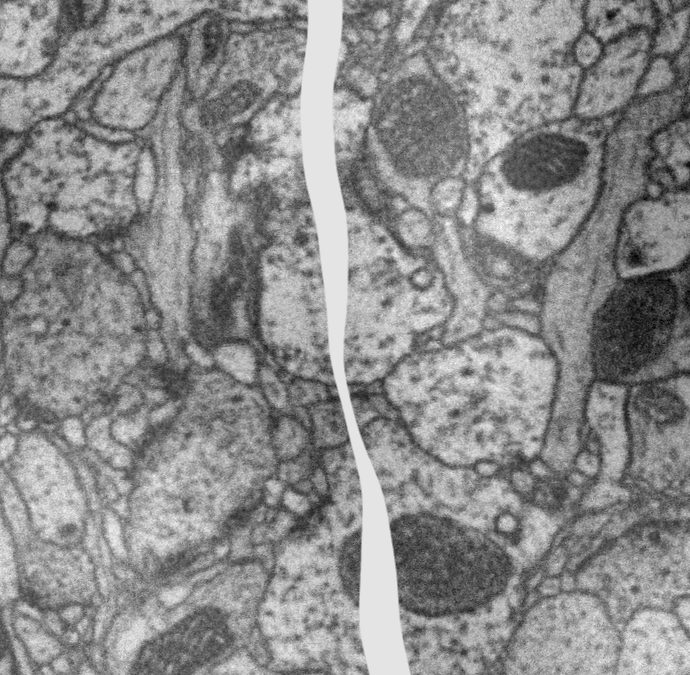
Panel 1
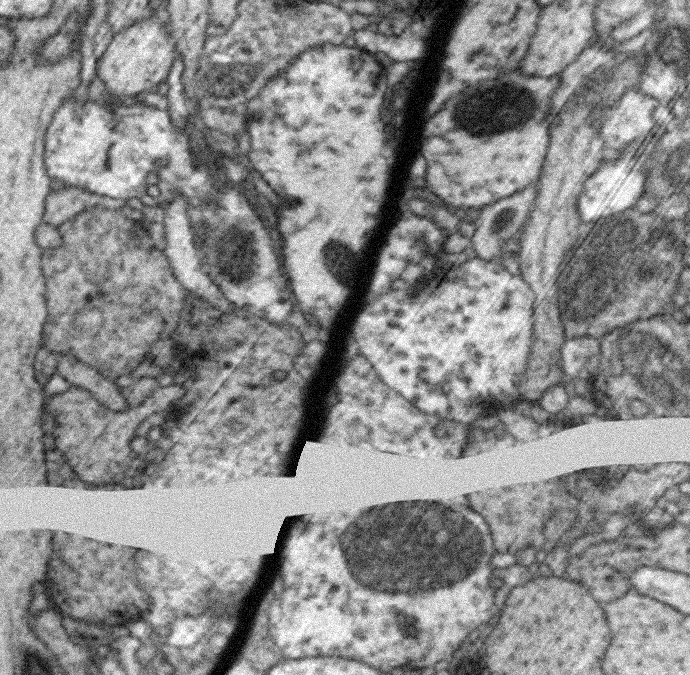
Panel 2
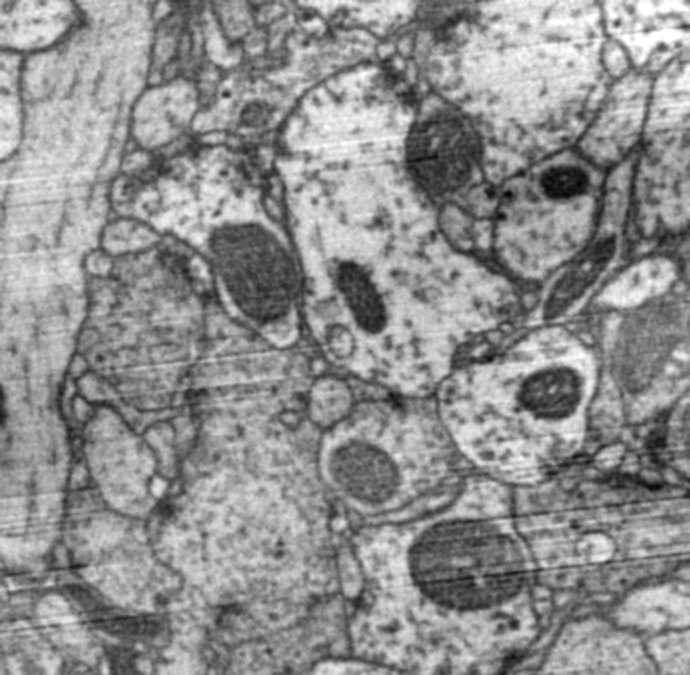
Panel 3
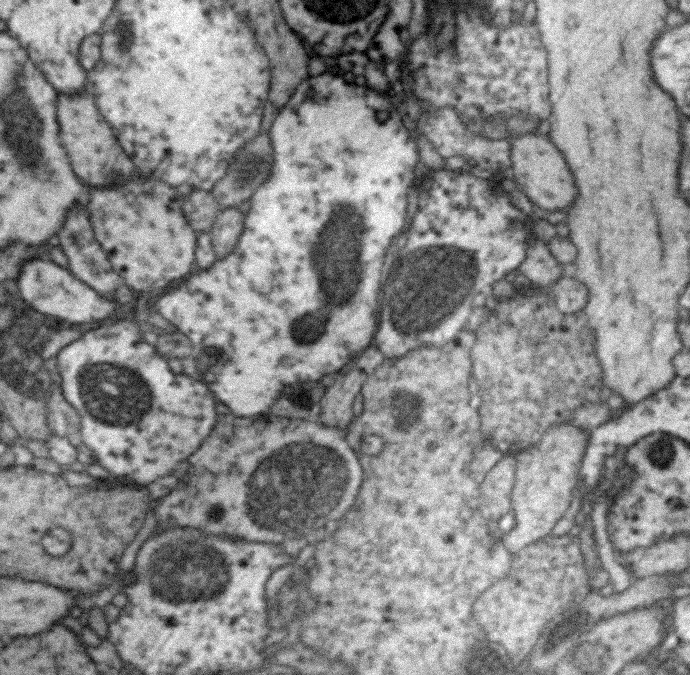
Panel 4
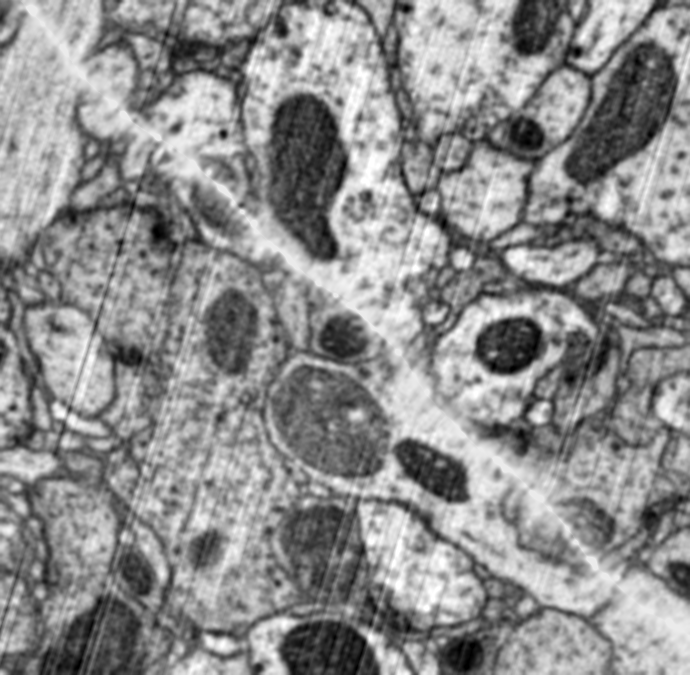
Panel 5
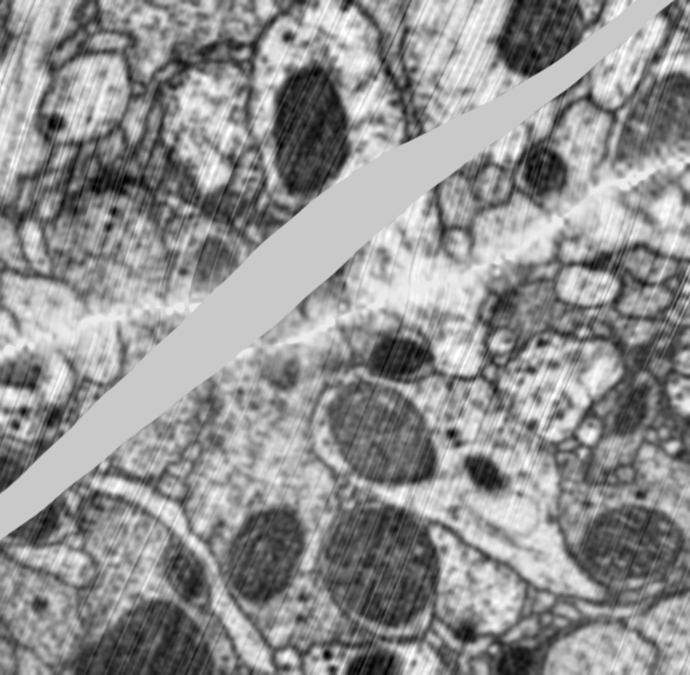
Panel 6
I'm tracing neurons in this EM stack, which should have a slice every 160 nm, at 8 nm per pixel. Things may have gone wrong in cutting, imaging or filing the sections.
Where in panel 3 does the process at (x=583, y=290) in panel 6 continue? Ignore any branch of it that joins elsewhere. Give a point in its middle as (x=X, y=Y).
(x=653, y=276)

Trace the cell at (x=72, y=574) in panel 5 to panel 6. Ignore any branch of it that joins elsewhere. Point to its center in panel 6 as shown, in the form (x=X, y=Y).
(x=152, y=656)

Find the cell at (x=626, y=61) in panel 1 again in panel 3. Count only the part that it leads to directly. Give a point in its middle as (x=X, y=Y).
(x=618, y=128)

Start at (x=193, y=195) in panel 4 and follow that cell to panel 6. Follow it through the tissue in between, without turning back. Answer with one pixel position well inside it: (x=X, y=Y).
(x=492, y=185)

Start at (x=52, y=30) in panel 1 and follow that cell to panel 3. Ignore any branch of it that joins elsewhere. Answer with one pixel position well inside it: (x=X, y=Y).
(x=2, y=7)

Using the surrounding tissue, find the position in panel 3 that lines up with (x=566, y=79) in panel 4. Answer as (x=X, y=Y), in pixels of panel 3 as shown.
(x=132, y=43)

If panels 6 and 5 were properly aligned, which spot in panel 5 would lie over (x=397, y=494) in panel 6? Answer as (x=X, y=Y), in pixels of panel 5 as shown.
(x=345, y=484)

